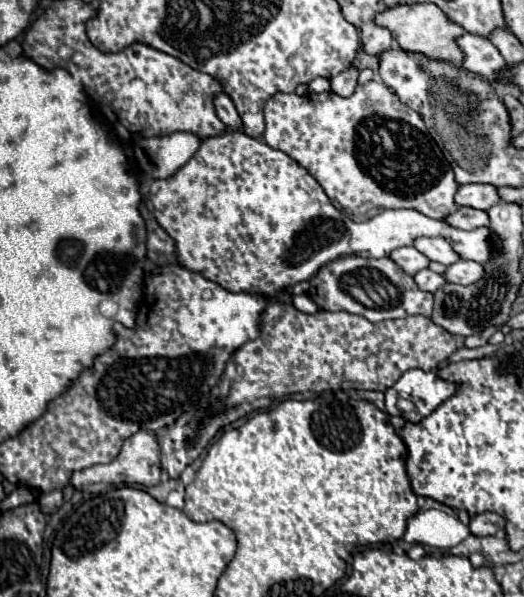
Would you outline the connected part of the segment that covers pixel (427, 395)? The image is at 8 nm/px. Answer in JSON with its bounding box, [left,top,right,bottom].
[385,368,455,422]

